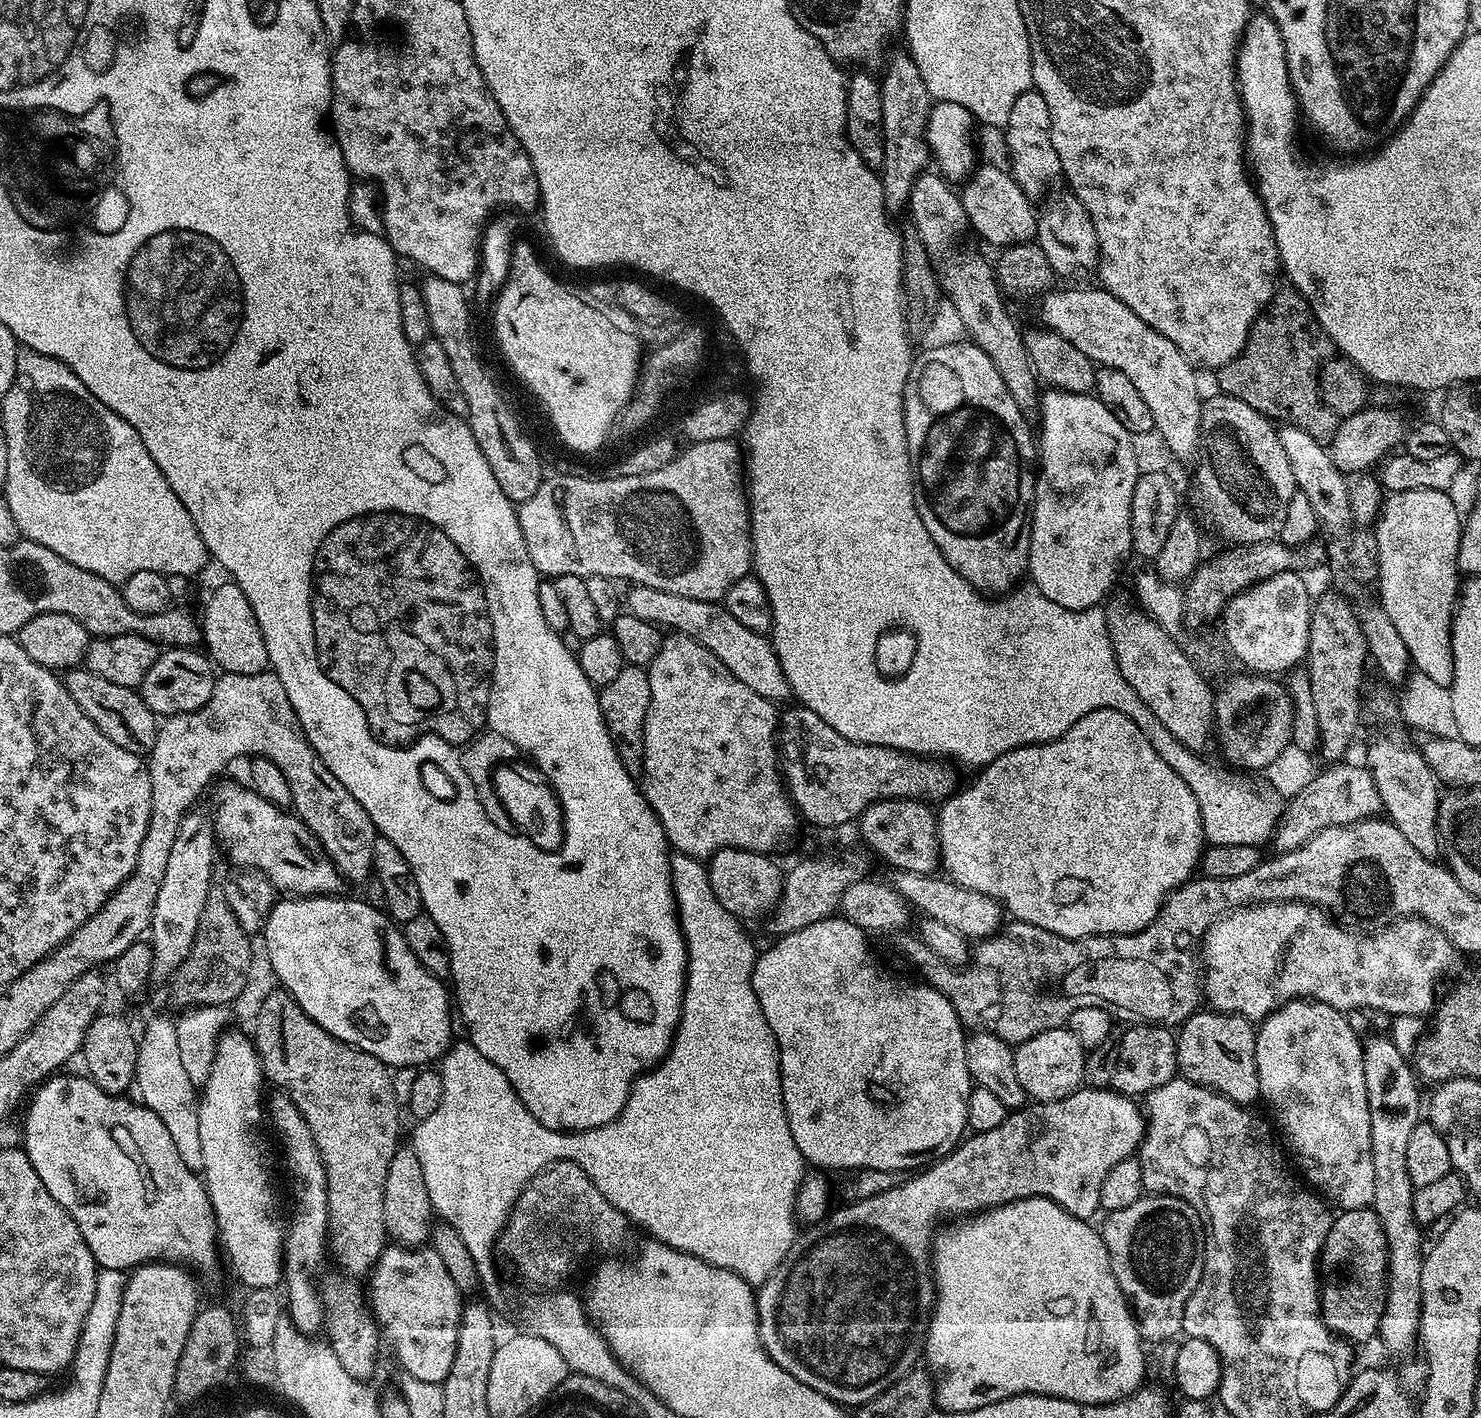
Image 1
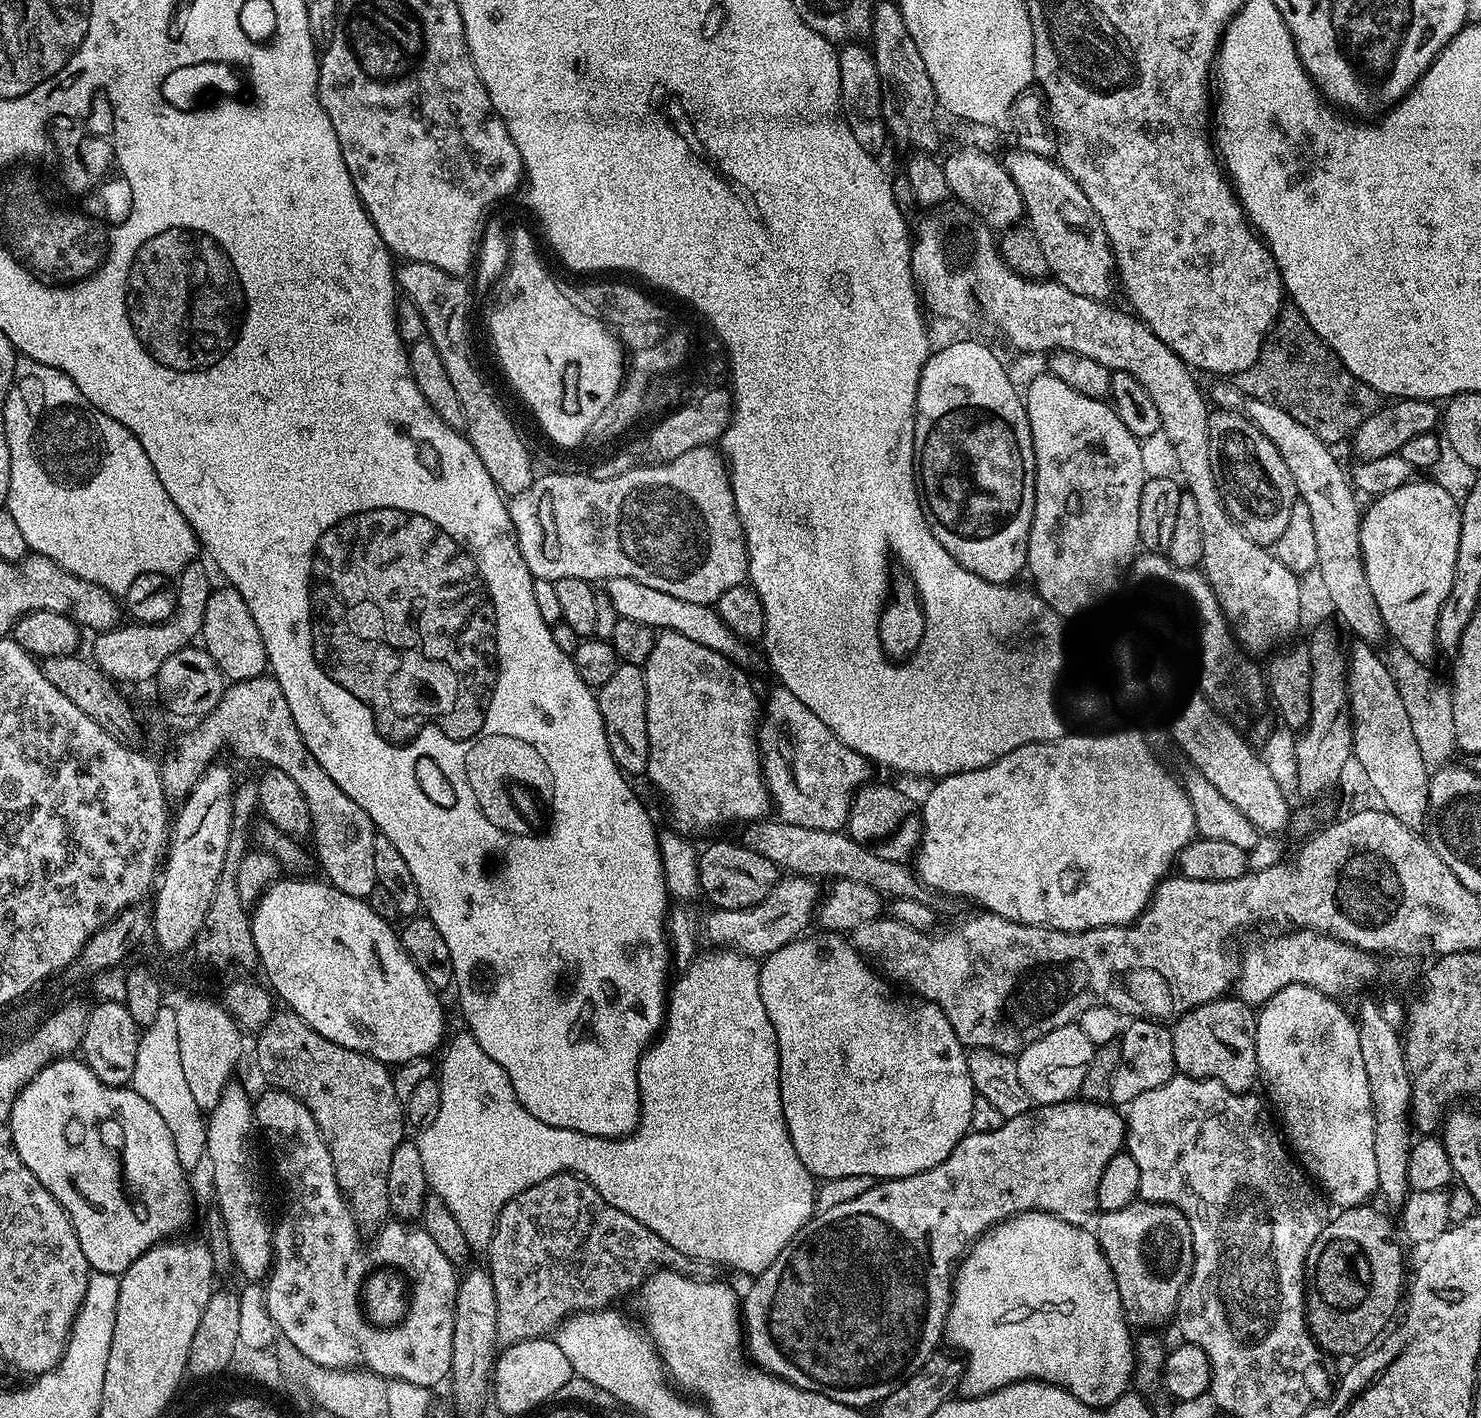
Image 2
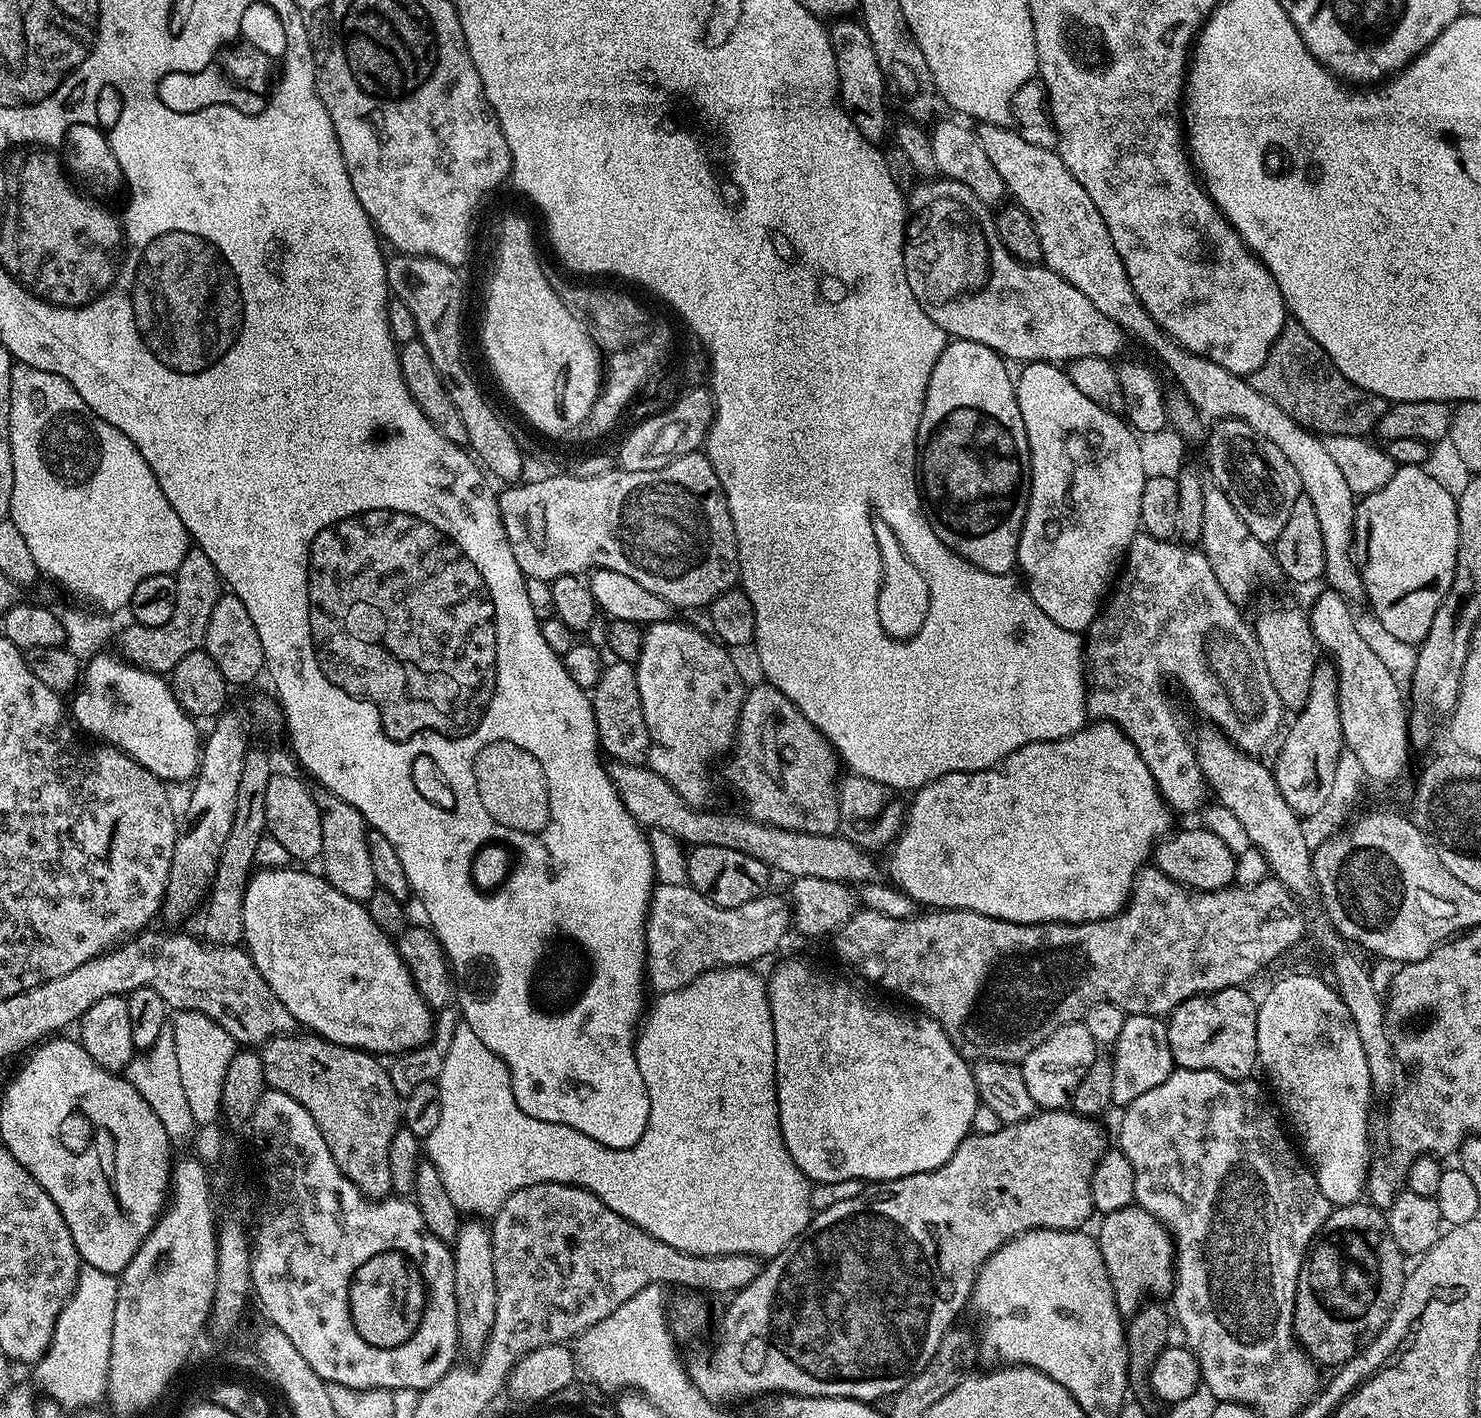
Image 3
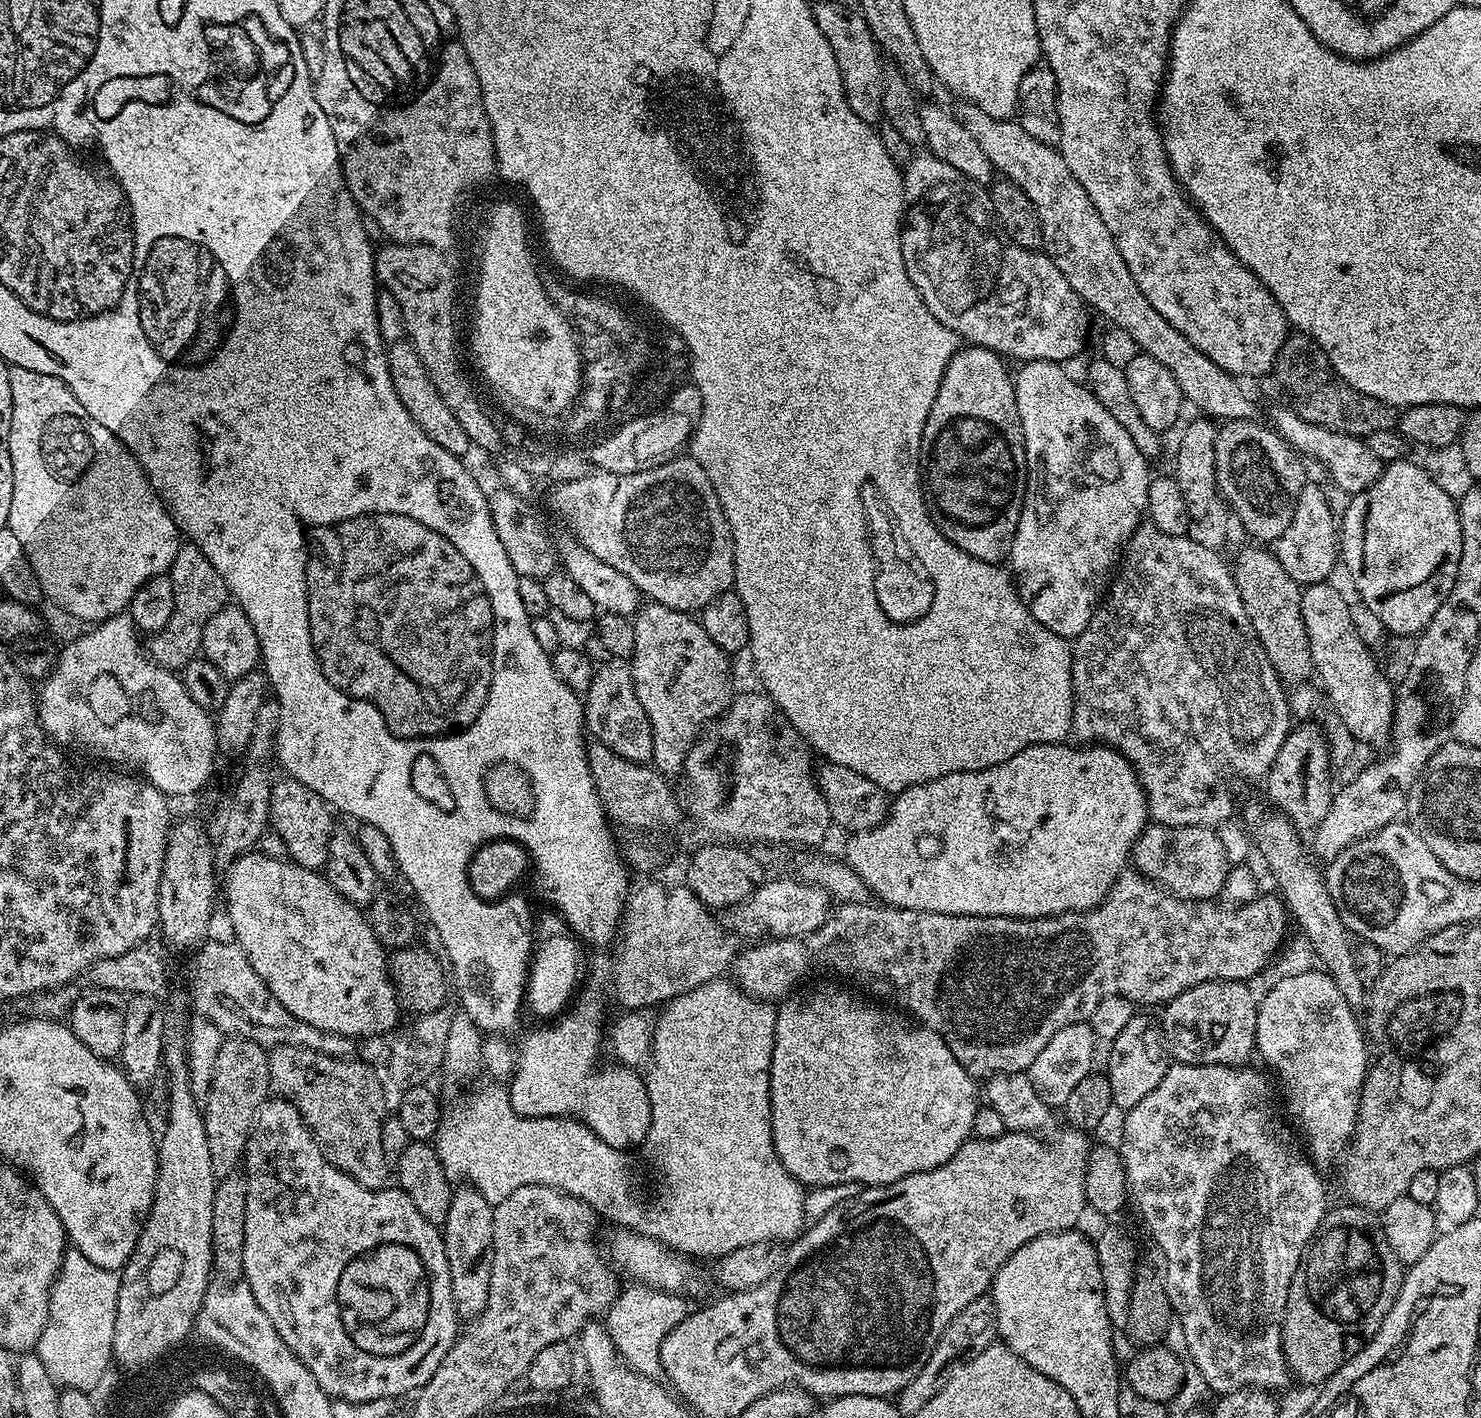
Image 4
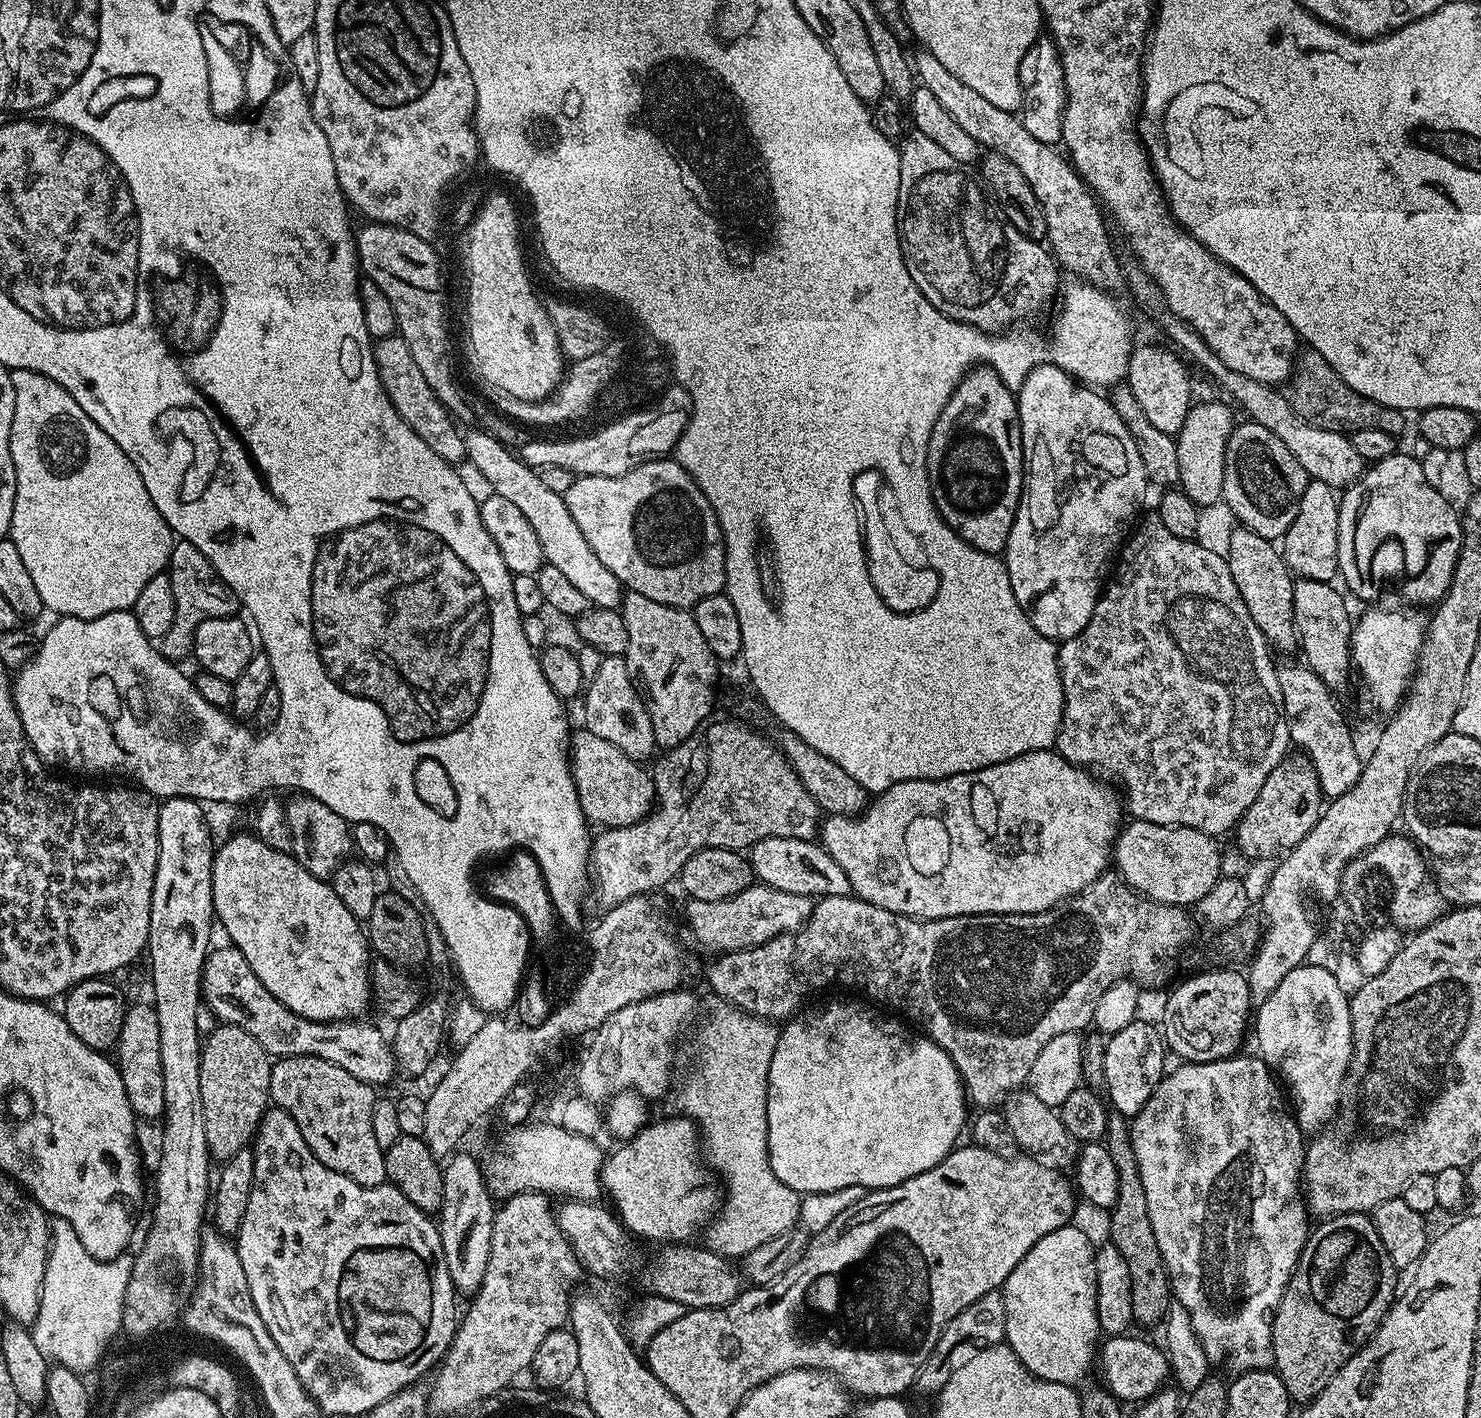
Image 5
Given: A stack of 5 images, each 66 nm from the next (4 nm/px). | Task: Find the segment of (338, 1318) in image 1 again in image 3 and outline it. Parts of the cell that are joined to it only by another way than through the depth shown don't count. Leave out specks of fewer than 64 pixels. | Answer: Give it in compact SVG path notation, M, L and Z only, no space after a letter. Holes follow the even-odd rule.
M315 1034L300 1035L275 1036L259 1049L265 1085L282 1090L282 1094L290 1094L294 1102L302 1102L302 1106L310 1110L310 1118L318 1122L318 1130L322 1130L322 1138L341 1174L368 1199L385 1199L392 1192L390 1142L402 1124L402 1100L388 1077L388 1068L380 1065L373 1053L362 1052L359 1048L343 1048L341 1044L332 1044Z

